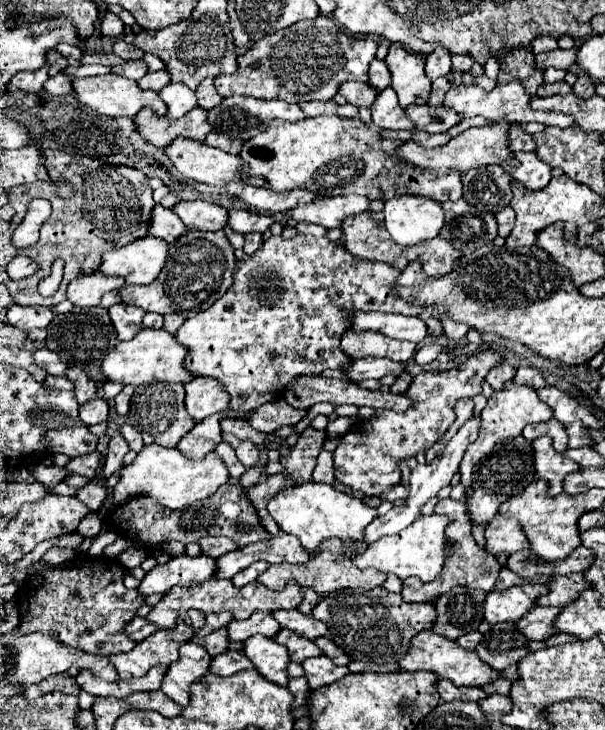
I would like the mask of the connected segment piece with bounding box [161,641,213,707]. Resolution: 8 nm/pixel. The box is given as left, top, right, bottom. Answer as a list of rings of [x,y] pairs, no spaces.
[[[185,643],[185,647],[181,647],[179,651],[179,661],[173,663],[169,667],[169,675],[165,675],[165,683],[163,683],[163,691],[181,707],[185,707],[189,703],[189,689],[191,685],[203,677],[205,673],[209,673],[209,665],[211,665],[211,655],[197,643]]]

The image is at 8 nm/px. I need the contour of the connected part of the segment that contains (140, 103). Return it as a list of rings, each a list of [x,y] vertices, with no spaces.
[[[101,75],[101,77],[85,77],[85,79],[75,79],[73,81],[73,89],[77,93],[77,99],[81,103],[85,103],[89,109],[101,113],[101,115],[107,115],[107,117],[121,117],[121,115],[127,115],[127,117],[135,117],[141,109],[149,107],[153,109],[157,115],[165,115],[167,113],[167,105],[161,101],[159,93],[155,91],[145,91],[137,85],[137,81],[131,81],[131,79],[125,79],[121,75]]]

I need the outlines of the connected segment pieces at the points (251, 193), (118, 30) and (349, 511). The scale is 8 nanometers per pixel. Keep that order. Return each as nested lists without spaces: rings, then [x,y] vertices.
[[[245,185],[241,191],[241,201],[245,201],[253,211],[259,213],[281,213],[281,211],[289,211],[301,203],[309,203],[313,199],[319,197],[319,193],[305,189],[305,187],[297,187],[293,191],[273,191],[273,189],[265,189],[265,187],[253,187],[253,185]]]
[[[105,13],[105,17],[103,17],[103,21],[101,21],[101,31],[103,31],[103,35],[105,37],[119,37],[121,33],[123,33],[123,21],[117,17],[117,15],[113,15],[113,13]]]
[[[305,483],[301,487],[279,491],[269,503],[269,513],[277,521],[281,531],[299,537],[303,549],[309,553],[313,553],[327,539],[339,539],[347,553],[355,555],[361,555],[367,549],[365,527],[379,517],[375,507],[369,507],[367,503],[341,493],[327,483]]]

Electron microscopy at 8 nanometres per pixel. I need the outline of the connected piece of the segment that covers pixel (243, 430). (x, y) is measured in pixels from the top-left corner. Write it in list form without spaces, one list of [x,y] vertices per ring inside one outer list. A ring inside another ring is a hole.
[[[223,419],[221,421],[221,429],[223,429],[223,433],[231,433],[231,435],[235,435],[239,439],[247,439],[247,441],[251,441],[255,445],[263,445],[263,439],[270,440],[276,444],[281,444],[285,440],[284,438],[276,438],[273,434],[255,431],[245,419],[241,419],[241,421],[239,419]]]

